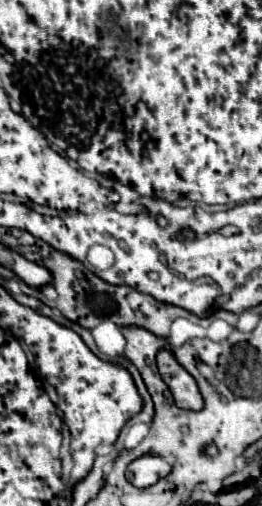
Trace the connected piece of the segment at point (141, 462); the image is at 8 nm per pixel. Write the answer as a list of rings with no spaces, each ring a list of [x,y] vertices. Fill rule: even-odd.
[[[143,455],[141,459],[135,459],[133,463],[129,463],[127,479],[131,485],[145,489],[155,485],[165,475],[169,475],[169,471],[171,471],[171,465],[165,459],[157,455]]]

